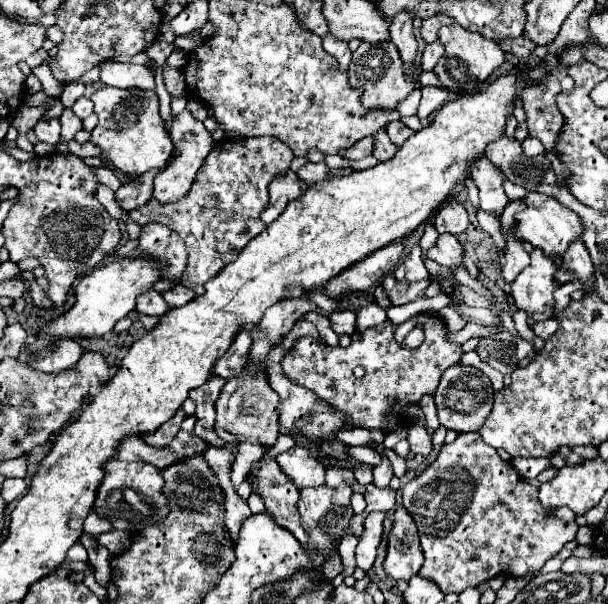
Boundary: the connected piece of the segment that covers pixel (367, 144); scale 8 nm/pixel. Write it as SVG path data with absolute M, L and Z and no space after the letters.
M367 137L367 139L361 139L361 141L357 141L351 149L345 149L343 153L339 153L343 159L361 159L361 157L367 157L367 155L371 155L371 147L373 147L373 139L371 137Z

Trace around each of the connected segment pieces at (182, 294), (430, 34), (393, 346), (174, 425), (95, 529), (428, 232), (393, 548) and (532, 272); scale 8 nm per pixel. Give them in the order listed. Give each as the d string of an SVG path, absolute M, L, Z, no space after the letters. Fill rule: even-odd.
M179 283L179 285L175 285L173 289L165 291L163 297L165 297L165 301L167 301L171 307L181 307L181 305L189 303L189 301L195 297L195 293L193 293L191 289L187 289L187 287L183 287L183 285Z
M435 15L435 17L427 17L423 19L421 25L421 37L425 43L433 43L437 39L437 31L441 25L451 25L451 19L445 15Z
M419 315L417 325L423 327L425 339L415 351L395 341L395 325L391 321L365 329L349 347L329 347L313 337L301 337L295 349L283 357L283 371L293 383L311 389L321 401L341 411L345 425L393 433L413 423L407 417L407 407L419 405L423 395L435 395L445 369L457 365L463 355L461 345L447 339L449 331L441 317ZM357 365L365 367L363 379L355 379L353 375Z
M179 409L179 413L175 413L175 417L167 423L163 423L153 435L145 435L145 441L149 441L149 445L153 447L163 447L163 445L169 445L171 443L171 437L175 437L181 429L181 421L185 419L185 411Z
M91 513L91 515L85 519L85 531L87 531L87 533L93 533L93 535L99 535L99 533L111 531L111 523L109 523L107 519L101 519L97 513Z
M431 213L431 217L429 217L429 223L427 223L427 227L425 227L425 233L423 233L421 241L419 241L419 245L421 245L421 249L423 249L423 255L427 253L427 249L431 249L431 247L435 245L437 237L439 237L437 229L433 227L433 219L435 219L435 213Z
M399 505L395 509L395 527L389 535L387 543L387 559L385 559L385 571L393 579L405 579L409 581L423 565L423 551L419 545L419 535L415 521Z
M533 249L529 267L525 267L511 285L515 307L525 311L533 321L547 321L553 315L553 291L559 287L559 283L553 279L555 271L553 261L543 255L541 249Z

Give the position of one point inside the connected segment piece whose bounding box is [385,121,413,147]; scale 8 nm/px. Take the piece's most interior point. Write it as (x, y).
(397, 132)

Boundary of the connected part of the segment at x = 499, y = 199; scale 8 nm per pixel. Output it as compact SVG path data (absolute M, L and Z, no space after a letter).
M479 157L475 165L471 165L471 179L479 189L479 209L483 211L501 211L507 205L507 195L503 191L503 173L487 161L487 157Z

